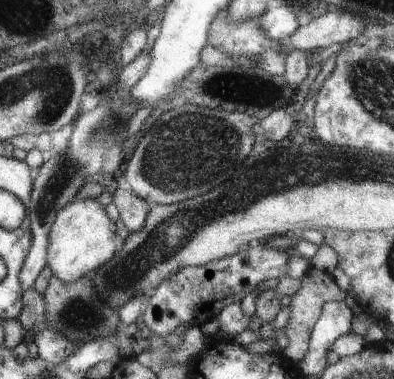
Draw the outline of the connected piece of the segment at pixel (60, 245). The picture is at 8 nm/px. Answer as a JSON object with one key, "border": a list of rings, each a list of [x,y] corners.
{"border":[[[96,199],[74,200],[68,203],[56,215],[56,220],[52,225],[48,235],[47,265],[52,270],[52,276],[60,279],[61,283],[75,283],[85,274],[91,274],[105,265],[119,251],[120,241],[116,235],[116,225],[108,217],[105,207],[99,204]]]}

